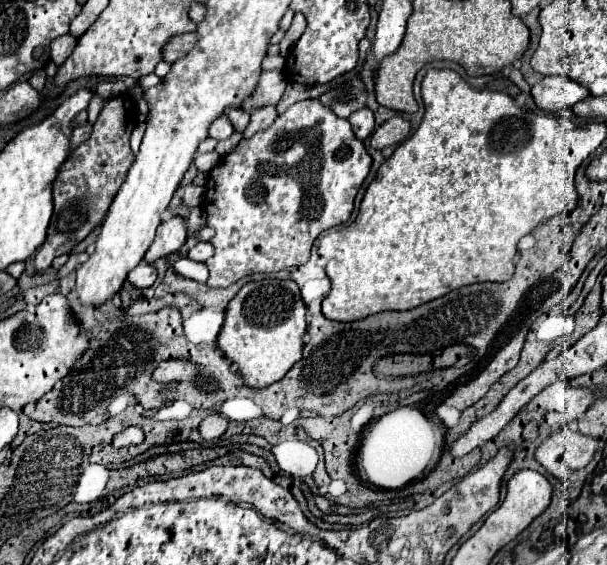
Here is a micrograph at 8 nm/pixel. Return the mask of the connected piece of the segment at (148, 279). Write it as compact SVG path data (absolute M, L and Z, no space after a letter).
M141 261L141 263L127 275L127 279L129 279L135 287L139 287L139 289L153 287L153 283L155 283L155 279L157 279L157 269L155 269L151 263Z

